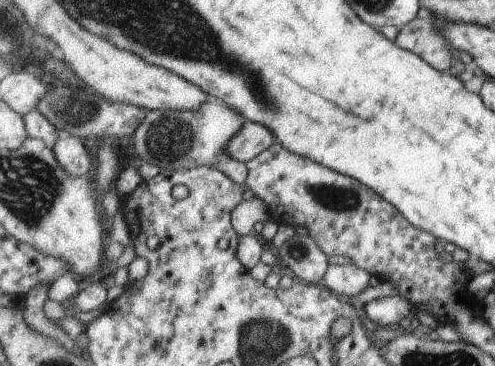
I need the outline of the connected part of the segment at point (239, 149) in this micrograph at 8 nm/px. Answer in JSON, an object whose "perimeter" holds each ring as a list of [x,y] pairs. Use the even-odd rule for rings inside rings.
{"perimeter":[[[246,121],[242,129],[232,137],[232,141],[228,141],[226,153],[234,160],[247,165],[260,153],[266,152],[266,149],[275,145],[274,141],[277,142],[277,138],[268,127],[257,122]]]}

